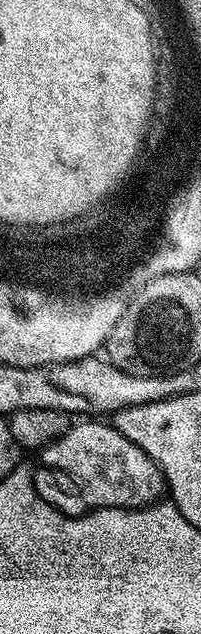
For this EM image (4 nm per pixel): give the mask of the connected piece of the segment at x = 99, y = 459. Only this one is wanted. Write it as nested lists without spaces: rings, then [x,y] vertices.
[[[77,422],[55,442],[51,442],[46,448],[40,449],[41,460],[53,472],[62,472],[71,483],[77,487],[81,500],[90,509],[94,508],[148,508],[162,499],[167,485],[160,468],[150,456],[135,442],[128,440],[123,433],[114,428],[112,423],[97,424],[101,422]]]

